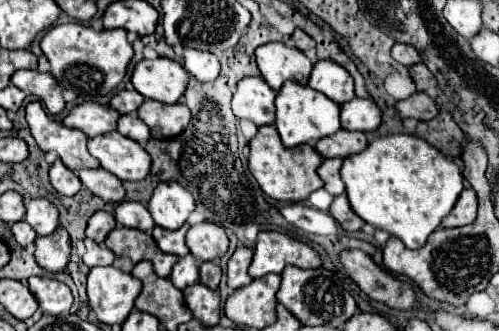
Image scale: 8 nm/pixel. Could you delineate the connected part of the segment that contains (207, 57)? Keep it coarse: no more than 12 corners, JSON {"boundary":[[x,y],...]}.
{"boundary":[[185,48],[185,70],[199,82],[217,80],[215,54]]}

